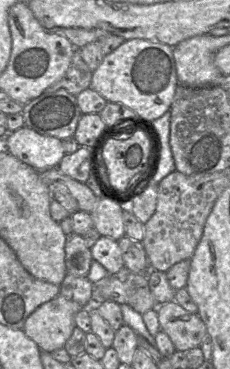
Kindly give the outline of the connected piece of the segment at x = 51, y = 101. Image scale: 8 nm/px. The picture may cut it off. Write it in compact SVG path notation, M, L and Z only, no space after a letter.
M63 88L42 93L22 109L24 126L60 140L73 137L82 114L76 96Z

